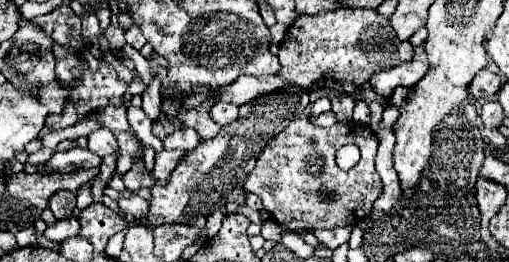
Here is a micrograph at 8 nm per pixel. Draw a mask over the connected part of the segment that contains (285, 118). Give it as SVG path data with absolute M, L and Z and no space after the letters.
M278 91L274 95L264 95L242 105L240 115L234 123L222 127L214 139L202 141L194 151L188 151L186 159L176 165L168 181L150 189L154 199L148 199L150 207L144 225L152 229L164 223L204 227L206 217L212 211L220 209L226 201L234 201L234 193L238 193L238 189L254 169L254 163L266 143L274 135L278 135L290 121L310 115L310 109L306 109L308 105L310 95L304 91L302 95L298 95L298 91Z

